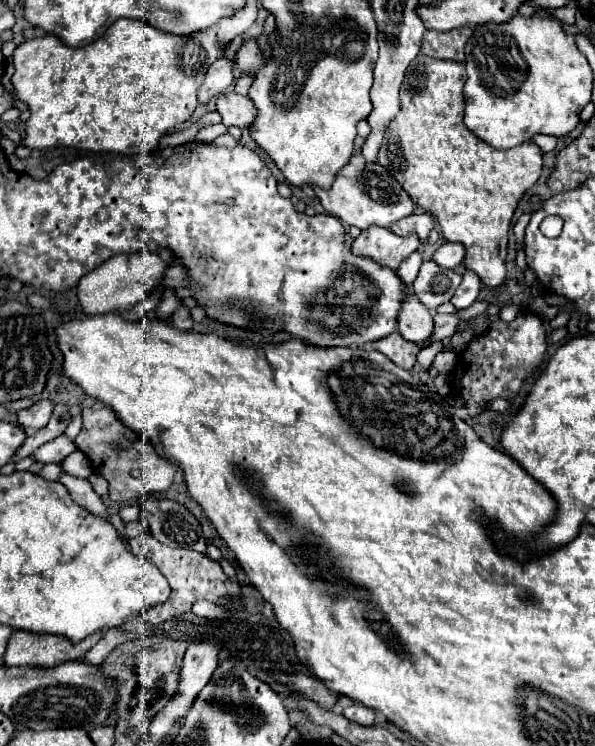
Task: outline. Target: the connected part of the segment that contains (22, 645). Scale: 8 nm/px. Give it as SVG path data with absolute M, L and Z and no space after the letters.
M16 630L8 642L6 666L56 666L66 660L80 660L106 630L98 630L78 644L72 644L66 636L34 634L28 630Z

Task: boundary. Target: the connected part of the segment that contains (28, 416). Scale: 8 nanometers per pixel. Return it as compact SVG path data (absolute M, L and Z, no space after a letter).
M38 400L30 408L16 412L18 424L22 428L36 428L36 430L44 428L48 424L48 420L50 420L52 408L54 408L54 404L50 400Z

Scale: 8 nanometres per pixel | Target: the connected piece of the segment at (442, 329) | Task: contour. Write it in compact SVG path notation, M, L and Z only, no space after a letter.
M452 312L452 314L434 314L434 326L436 326L436 330L434 330L430 342L450 338L456 332L458 322L460 322L458 312Z

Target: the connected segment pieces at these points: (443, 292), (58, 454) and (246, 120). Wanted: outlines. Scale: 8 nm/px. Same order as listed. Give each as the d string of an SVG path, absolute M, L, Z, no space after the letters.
M424 260L412 288L428 310L436 310L436 306L448 302L454 296L460 280L460 270L444 270L434 260Z
M58 436L58 438L54 438L52 442L46 442L44 446L40 446L40 448L34 452L34 458L36 458L38 462L42 462L42 464L52 464L52 462L60 464L60 462L64 462L64 458L70 456L74 450L76 450L76 446L74 446L72 440L68 440L66 436Z
M224 92L216 100L216 110L222 116L224 126L248 128L256 120L256 106L248 96L236 92Z

